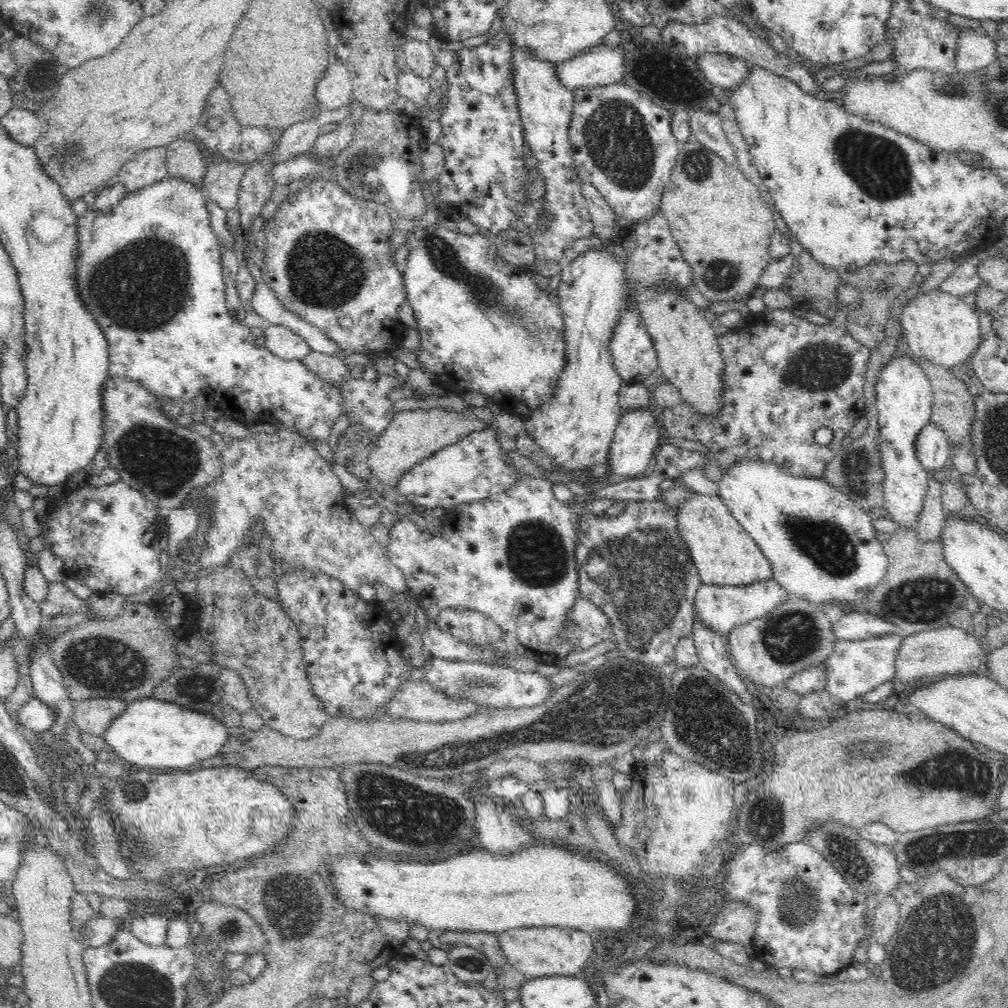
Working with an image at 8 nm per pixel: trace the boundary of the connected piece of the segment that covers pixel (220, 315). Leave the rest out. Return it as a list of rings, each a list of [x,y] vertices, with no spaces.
[[[168,177],[161,182],[128,193],[120,204],[108,212],[98,212],[90,208],[83,216],[77,218],[80,244],[78,244],[77,252],[79,255],[77,256],[77,271],[75,272],[76,290],[80,293],[80,299],[86,305],[88,313],[95,317],[106,337],[109,350],[109,376],[135,380],[160,398],[170,398],[184,403],[191,402],[192,398],[198,396],[200,390],[203,390],[207,397],[207,403],[218,411],[218,416],[214,415],[209,418],[212,422],[214,419],[219,419],[219,421],[239,421],[244,424],[276,423],[282,428],[292,429],[296,432],[299,430],[300,435],[307,442],[311,440],[320,443],[328,442],[332,426],[336,424],[336,419],[342,413],[340,387],[310,372],[300,360],[284,360],[272,354],[266,347],[258,347],[254,343],[255,336],[252,335],[251,328],[238,321],[236,317],[232,317],[232,314],[227,310],[226,283],[223,277],[221,259],[222,245],[218,235],[212,229],[209,212],[208,197],[201,186],[196,187],[196,184],[190,184],[188,181]]]

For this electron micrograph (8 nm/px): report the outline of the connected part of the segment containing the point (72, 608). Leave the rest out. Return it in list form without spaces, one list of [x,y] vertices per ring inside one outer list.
[[[49,582],[48,594],[39,601],[43,615],[50,617],[59,614],[84,612],[87,609],[86,601],[72,593],[62,582]]]

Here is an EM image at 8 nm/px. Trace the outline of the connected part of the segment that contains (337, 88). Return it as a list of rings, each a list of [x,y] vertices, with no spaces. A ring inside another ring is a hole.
[[[331,61],[318,81],[315,97],[323,110],[348,105],[352,99],[353,86],[346,62]]]

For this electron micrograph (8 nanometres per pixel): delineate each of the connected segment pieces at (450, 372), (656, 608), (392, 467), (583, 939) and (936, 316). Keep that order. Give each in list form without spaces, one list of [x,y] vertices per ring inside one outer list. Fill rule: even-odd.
[[[437,222],[431,228],[417,227],[411,231],[410,238],[406,240],[406,245],[411,248],[404,268],[404,286],[406,289],[407,304],[412,307],[416,322],[417,331],[420,333],[420,350],[413,350],[420,364],[421,369],[429,373],[436,382],[443,384],[453,392],[463,393],[468,390],[476,390],[486,394],[493,404],[500,406],[504,411],[510,414],[518,415],[522,420],[528,418],[530,413],[536,410],[540,405],[547,404],[552,398],[554,389],[557,385],[560,373],[563,372],[566,364],[565,355],[565,324],[560,303],[558,303],[558,294],[551,294],[546,289],[536,285],[529,267],[510,257],[508,254],[500,251],[493,240],[484,233],[461,234],[456,232],[452,226],[444,226]]]
[[[663,500],[648,501],[626,501],[626,506],[620,515],[604,517],[603,514],[584,514],[577,518],[577,528],[579,535],[575,544],[575,559],[577,564],[579,596],[584,600],[591,600],[596,608],[602,609],[611,621],[612,628],[615,629],[614,639],[619,639],[620,654],[630,661],[639,661],[655,668],[663,668],[668,664],[674,664],[676,660],[675,646],[686,636],[691,636],[693,631],[693,614],[695,613],[695,596],[698,587],[701,585],[701,578],[698,569],[691,559],[686,543],[682,540],[680,532],[677,531],[677,507],[667,506]]]
[[[417,409],[400,411],[394,415],[392,422],[379,434],[376,444],[371,446],[367,458],[370,472],[376,481],[380,481],[384,488],[396,487],[400,476],[414,468],[416,464],[427,460],[440,449],[456,444],[469,433],[473,433],[482,426],[470,410],[464,413],[444,411],[443,409]]]
[[[542,927],[542,928],[516,928],[511,931],[504,931],[498,935],[500,948],[508,963],[516,970],[527,976],[528,979],[548,976],[581,976],[582,969],[591,965],[594,957],[592,952],[593,938],[590,933],[564,927]]]
[[[940,289],[919,293],[904,306],[900,320],[910,354],[941,367],[965,366],[972,361],[973,354],[981,344],[980,320],[975,308],[966,304],[963,298],[946,294]]]

